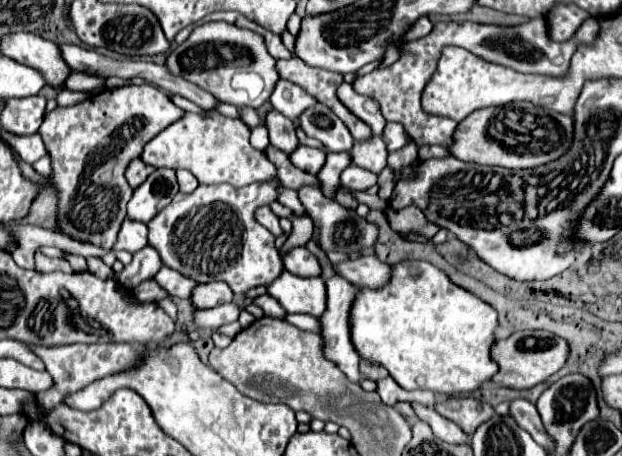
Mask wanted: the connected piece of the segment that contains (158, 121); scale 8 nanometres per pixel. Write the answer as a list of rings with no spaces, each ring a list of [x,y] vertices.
[[[151,83],[143,85],[125,85],[117,89],[105,89],[103,93],[85,99],[73,107],[55,107],[46,115],[38,133],[46,145],[51,159],[49,177],[65,177],[65,235],[77,241],[89,241],[91,245],[111,249],[115,245],[119,227],[127,217],[127,203],[133,189],[125,179],[125,169],[137,155],[143,153],[143,147],[167,125],[177,121],[185,111],[175,107],[167,93]]]

